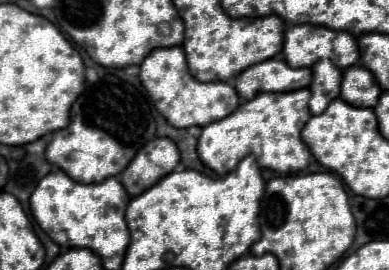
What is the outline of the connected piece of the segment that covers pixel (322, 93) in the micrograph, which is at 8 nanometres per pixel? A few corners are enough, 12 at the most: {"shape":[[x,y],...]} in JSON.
{"shape":[[330,60],[314,64],[308,108],[322,114],[340,94],[342,72]]}

